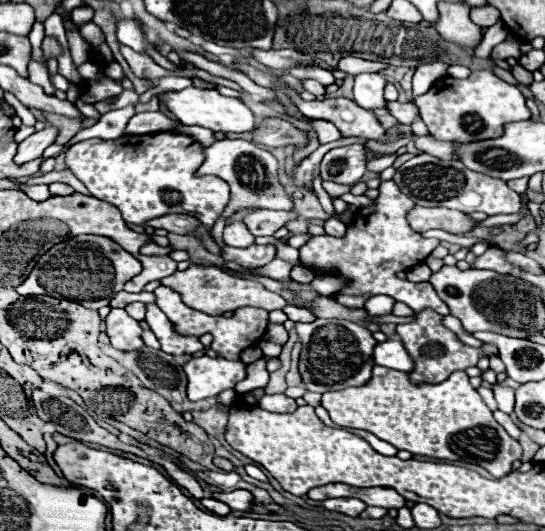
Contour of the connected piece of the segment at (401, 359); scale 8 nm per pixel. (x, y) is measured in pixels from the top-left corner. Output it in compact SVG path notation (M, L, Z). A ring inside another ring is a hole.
M384 340L374 346L374 362L380 366L388 366L394 370L410 372L412 370L412 358L408 356L404 344L400 340Z

